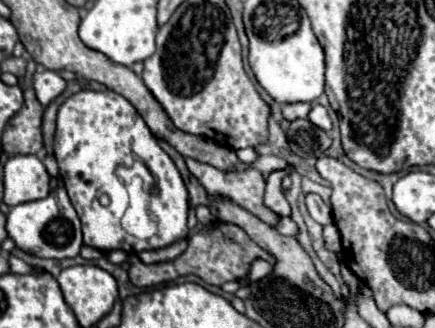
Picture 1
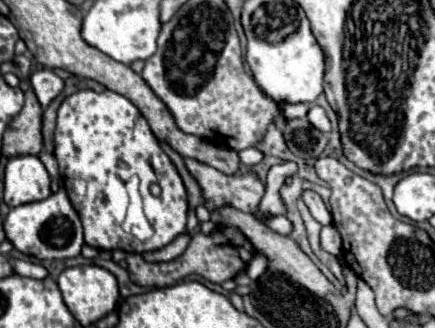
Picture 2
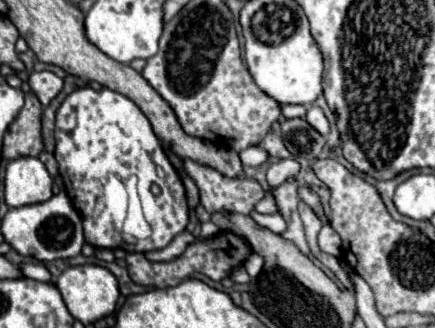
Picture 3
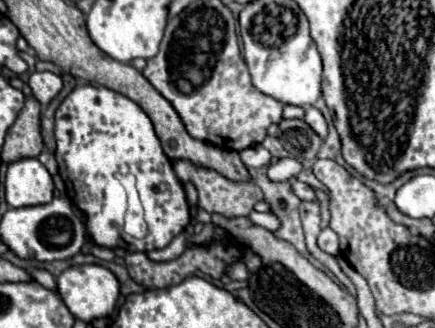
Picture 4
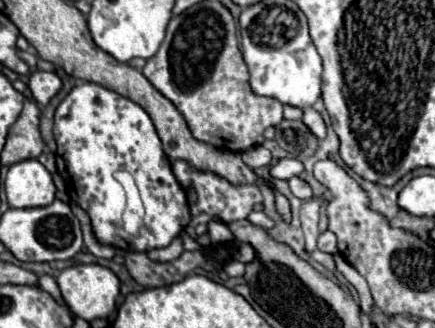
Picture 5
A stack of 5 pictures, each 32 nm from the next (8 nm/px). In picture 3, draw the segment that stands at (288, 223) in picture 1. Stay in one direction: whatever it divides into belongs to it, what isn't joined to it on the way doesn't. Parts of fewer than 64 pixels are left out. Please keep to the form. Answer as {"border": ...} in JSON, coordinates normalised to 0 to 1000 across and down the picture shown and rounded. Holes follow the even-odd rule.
{"border":[[[579,646],[575,659],[579,659],[579,671],[584,671],[589,683],[598,683],[598,689],[607,689],[607,695],[634,707],[634,713],[648,707],[653,689],[657,689],[644,652],[598,652],[598,646]]]}

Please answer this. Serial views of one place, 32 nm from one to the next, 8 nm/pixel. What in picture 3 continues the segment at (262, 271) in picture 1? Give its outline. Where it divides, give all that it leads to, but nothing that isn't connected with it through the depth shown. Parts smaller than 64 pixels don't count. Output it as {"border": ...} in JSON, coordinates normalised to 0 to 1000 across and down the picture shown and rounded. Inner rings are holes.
{"border":[[[575,774],[575,780],[570,780],[570,793],[561,799],[561,811],[566,811],[570,835],[598,835],[602,805],[607,805],[607,793],[602,793],[602,780],[598,780],[598,774]]]}

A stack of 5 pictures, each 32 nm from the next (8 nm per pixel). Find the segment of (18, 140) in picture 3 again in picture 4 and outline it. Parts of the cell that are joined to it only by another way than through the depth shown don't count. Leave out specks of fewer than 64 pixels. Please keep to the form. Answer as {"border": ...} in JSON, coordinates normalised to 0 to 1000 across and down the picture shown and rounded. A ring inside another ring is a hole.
{"border":[[[60,299],[41,366],[14,409],[5,494],[28,500],[51,482],[83,482],[101,451],[92,415],[92,317],[83,299]]]}

